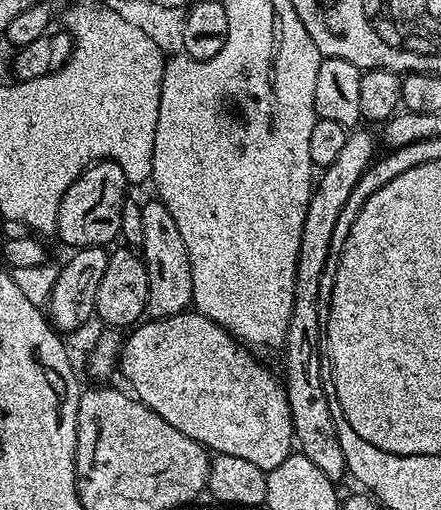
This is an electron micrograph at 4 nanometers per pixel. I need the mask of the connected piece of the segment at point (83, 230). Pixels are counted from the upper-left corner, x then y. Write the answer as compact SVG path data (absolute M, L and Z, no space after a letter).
M99 160L92 164L72 183L70 190L66 190L62 202L57 206L55 235L60 236L61 242L69 244L69 249L72 250L111 245L111 240L120 236L122 208L129 195L128 184L130 178L122 170L122 166L118 166L113 160Z

